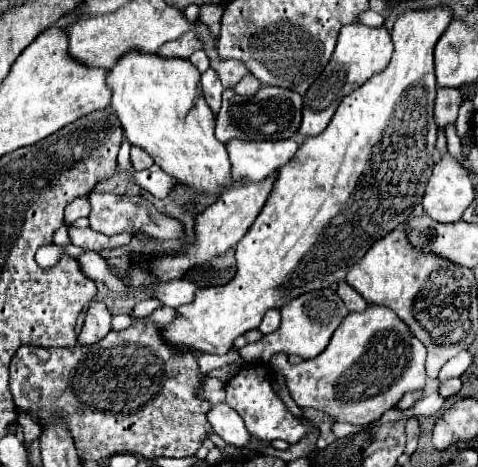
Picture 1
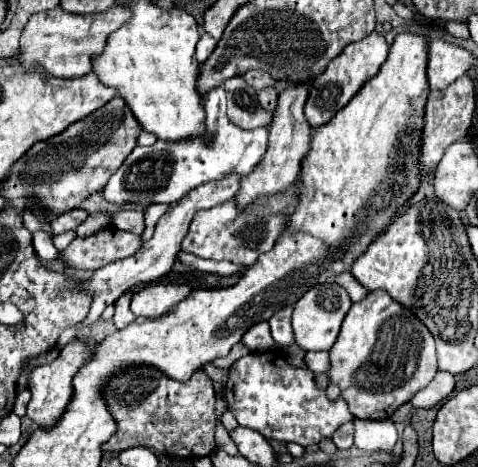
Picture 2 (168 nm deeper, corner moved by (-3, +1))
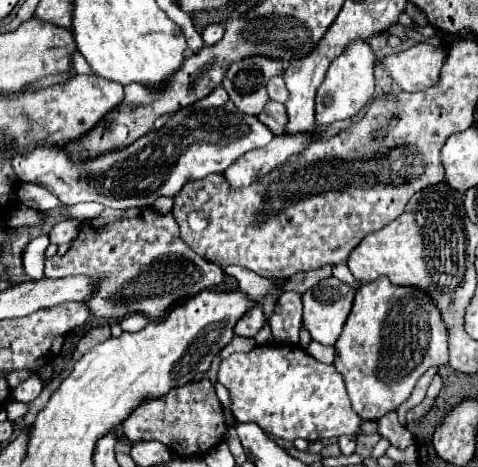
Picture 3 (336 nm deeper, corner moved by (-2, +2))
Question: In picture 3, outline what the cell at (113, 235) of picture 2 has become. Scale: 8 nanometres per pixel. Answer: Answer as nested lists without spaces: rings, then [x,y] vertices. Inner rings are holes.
[[[106,208],[98,218],[82,222],[70,250],[64,256],[46,258],[44,274],[48,278],[76,274],[104,276],[94,298],[86,304],[96,318],[108,322],[122,320],[132,312],[160,318],[172,304],[216,286],[224,278],[220,266],[200,258],[182,242],[172,214],[158,216],[150,208]]]

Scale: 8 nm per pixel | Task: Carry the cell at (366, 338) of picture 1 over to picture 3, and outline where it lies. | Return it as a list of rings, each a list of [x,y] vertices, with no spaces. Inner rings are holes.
[[[378,278],[374,282],[362,284],[356,292],[352,312],[344,324],[344,330],[336,342],[336,360],[334,366],[346,382],[348,396],[352,400],[354,412],[362,420],[380,420],[384,414],[396,410],[414,390],[420,376],[432,368],[448,362],[448,344],[444,322],[438,314],[438,308],[430,298],[416,288],[394,286],[388,278]]]

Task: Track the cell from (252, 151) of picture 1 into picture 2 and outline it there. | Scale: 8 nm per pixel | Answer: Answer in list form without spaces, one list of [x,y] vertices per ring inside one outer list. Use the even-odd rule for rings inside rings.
[[[217,87],[217,91],[209,91],[203,101],[205,105],[205,135],[203,137],[187,137],[181,141],[161,141],[157,139],[151,147],[135,147],[125,163],[117,169],[115,175],[107,181],[101,195],[103,199],[115,205],[151,205],[151,203],[175,203],[185,197],[195,187],[207,181],[219,181],[225,175],[237,173],[241,177],[249,175],[253,167],[261,161],[267,147],[269,129],[241,129],[227,119],[225,113],[225,91]]]

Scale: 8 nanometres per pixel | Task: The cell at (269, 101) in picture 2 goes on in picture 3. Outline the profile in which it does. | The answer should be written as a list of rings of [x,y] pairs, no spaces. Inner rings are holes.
[[[268,102],[268,106],[264,106],[264,110],[258,114],[258,120],[262,124],[266,124],[276,136],[284,132],[284,126],[286,126],[286,108],[284,104],[278,104],[278,102]]]

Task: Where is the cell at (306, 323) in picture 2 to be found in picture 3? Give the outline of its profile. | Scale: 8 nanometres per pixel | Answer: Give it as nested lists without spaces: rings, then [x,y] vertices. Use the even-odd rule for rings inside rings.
[[[326,278],[302,294],[302,304],[304,304],[302,326],[310,332],[312,340],[326,344],[326,346],[334,346],[334,342],[338,340],[342,326],[350,314],[354,294],[356,294],[356,290],[352,286],[340,282],[338,278]]]

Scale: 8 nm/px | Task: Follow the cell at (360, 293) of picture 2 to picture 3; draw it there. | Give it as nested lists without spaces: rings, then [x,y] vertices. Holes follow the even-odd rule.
[[[336,264],[334,268],[332,268],[332,274],[338,278],[338,280],[342,280],[342,282],[346,282],[348,286],[352,286],[352,288],[360,288],[362,284],[352,276],[352,272],[348,270],[348,266],[346,264]]]

